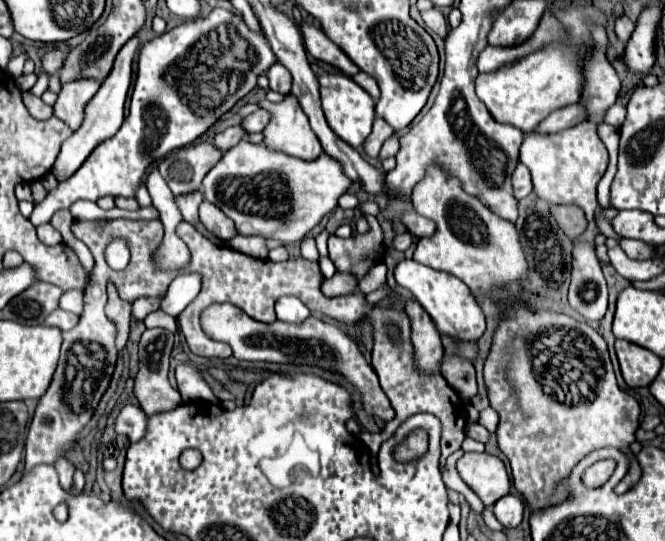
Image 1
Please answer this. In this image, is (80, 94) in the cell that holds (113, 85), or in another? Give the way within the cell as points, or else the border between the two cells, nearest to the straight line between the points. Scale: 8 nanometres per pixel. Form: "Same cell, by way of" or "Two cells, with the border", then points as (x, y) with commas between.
Two cells, with the border (74, 130), (79, 129), (83, 124), (86, 106), (97, 94), (97, 91), (99, 91), (100, 84)

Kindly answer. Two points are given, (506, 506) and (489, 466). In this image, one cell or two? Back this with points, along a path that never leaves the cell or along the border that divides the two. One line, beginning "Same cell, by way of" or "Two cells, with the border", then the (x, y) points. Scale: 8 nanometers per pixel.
Two cells, with the border (492, 508), (492, 506), (495, 506), (495, 503), (499, 499), (501, 499), (501, 497), (510, 494)

